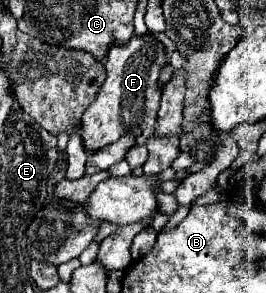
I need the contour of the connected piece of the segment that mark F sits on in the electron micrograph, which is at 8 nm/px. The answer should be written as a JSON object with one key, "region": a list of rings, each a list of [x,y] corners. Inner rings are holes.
{"region":[[[152,34],[132,36],[132,40],[128,40],[124,46],[112,44],[106,56],[108,78],[82,118],[82,140],[88,152],[94,152],[122,138],[126,132],[134,134],[136,144],[146,144],[146,140],[156,130],[162,96],[162,84],[158,82],[158,78],[166,64],[168,56],[164,54],[164,44]]]}

